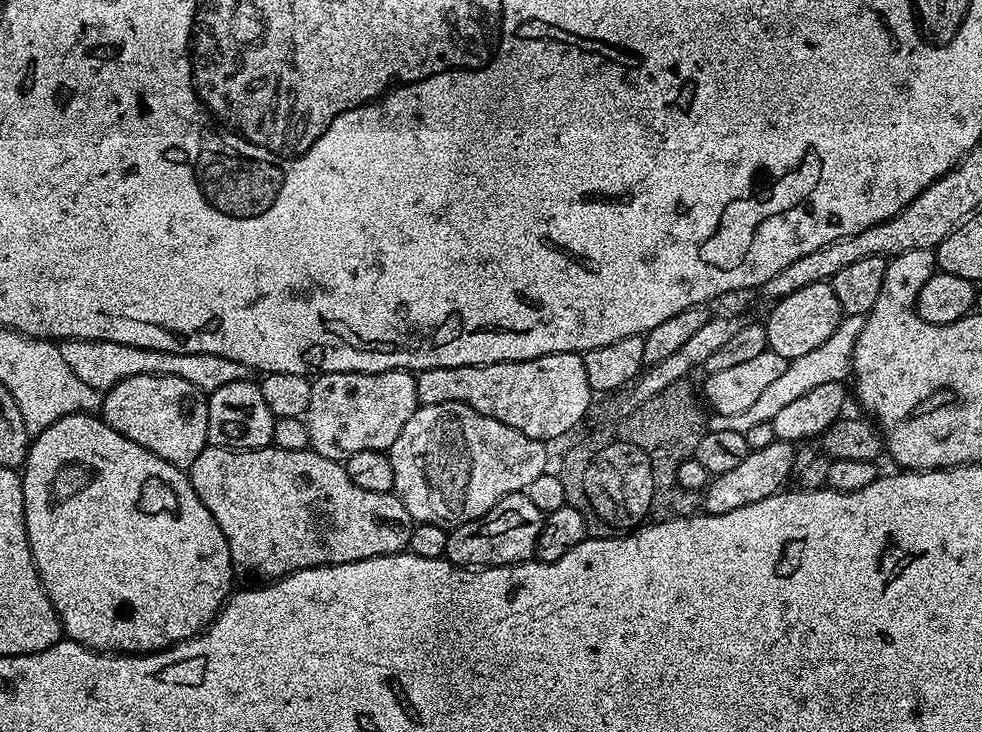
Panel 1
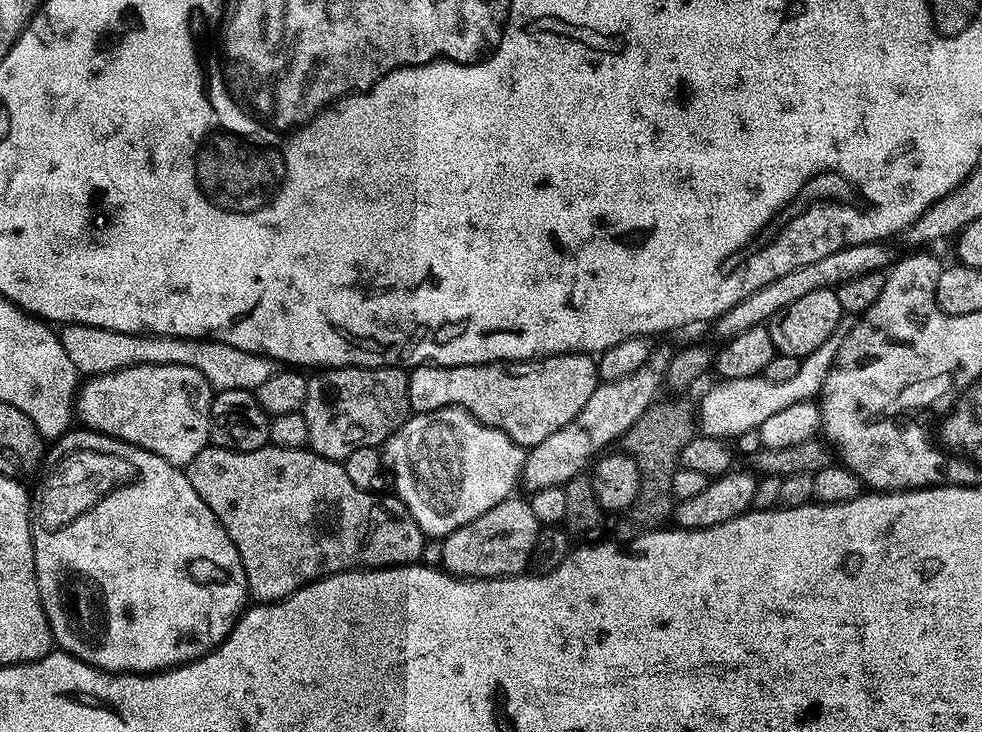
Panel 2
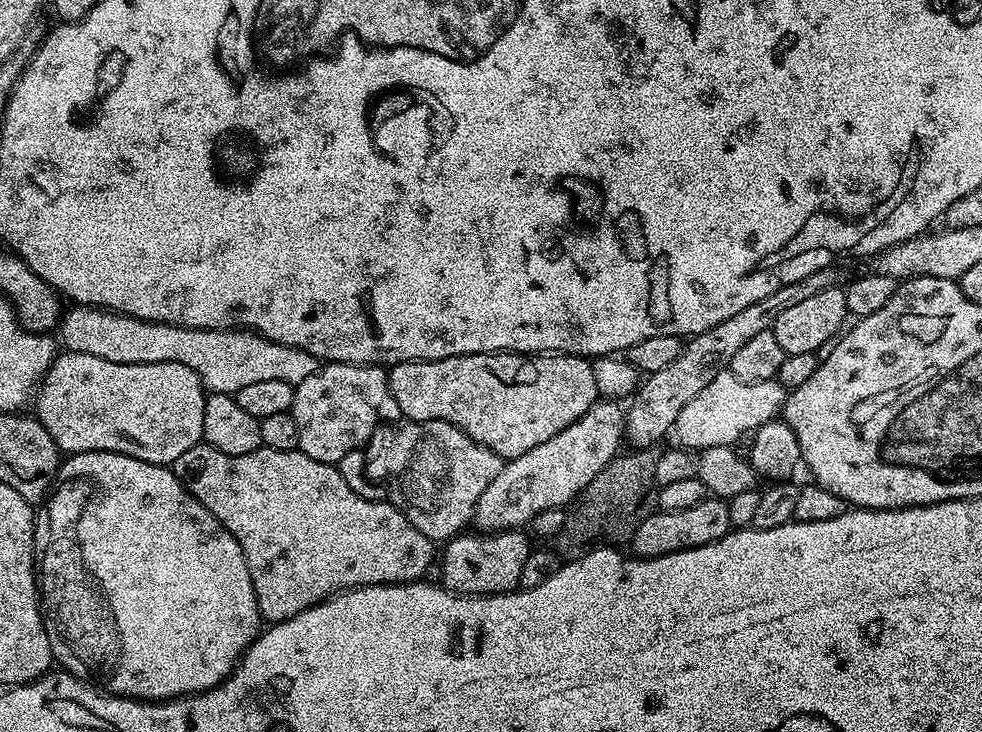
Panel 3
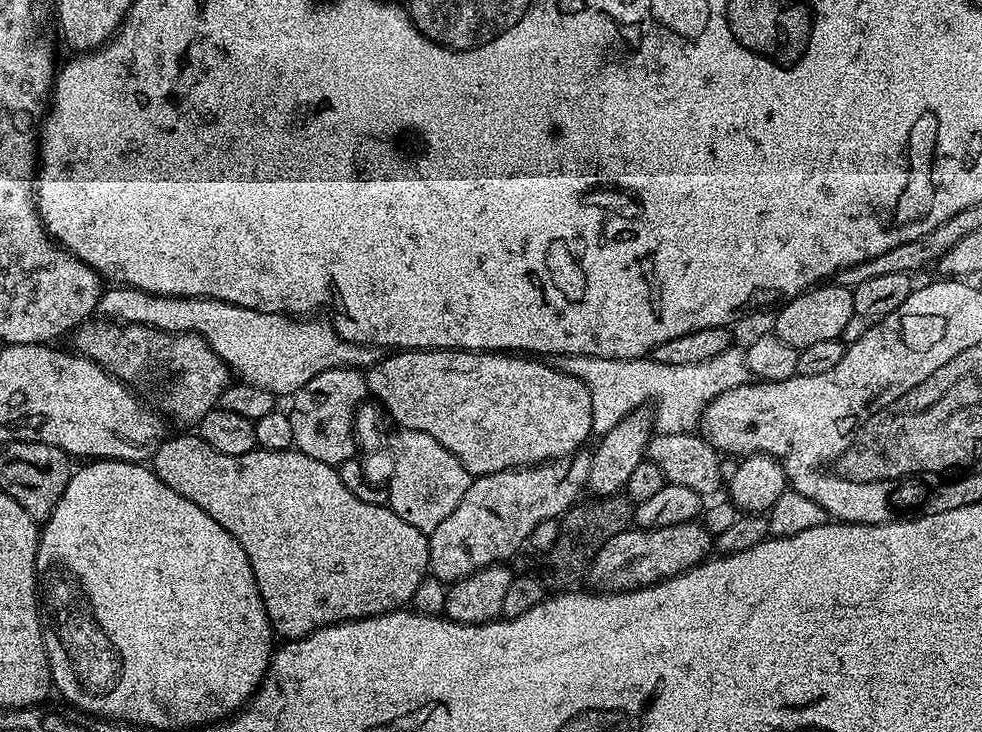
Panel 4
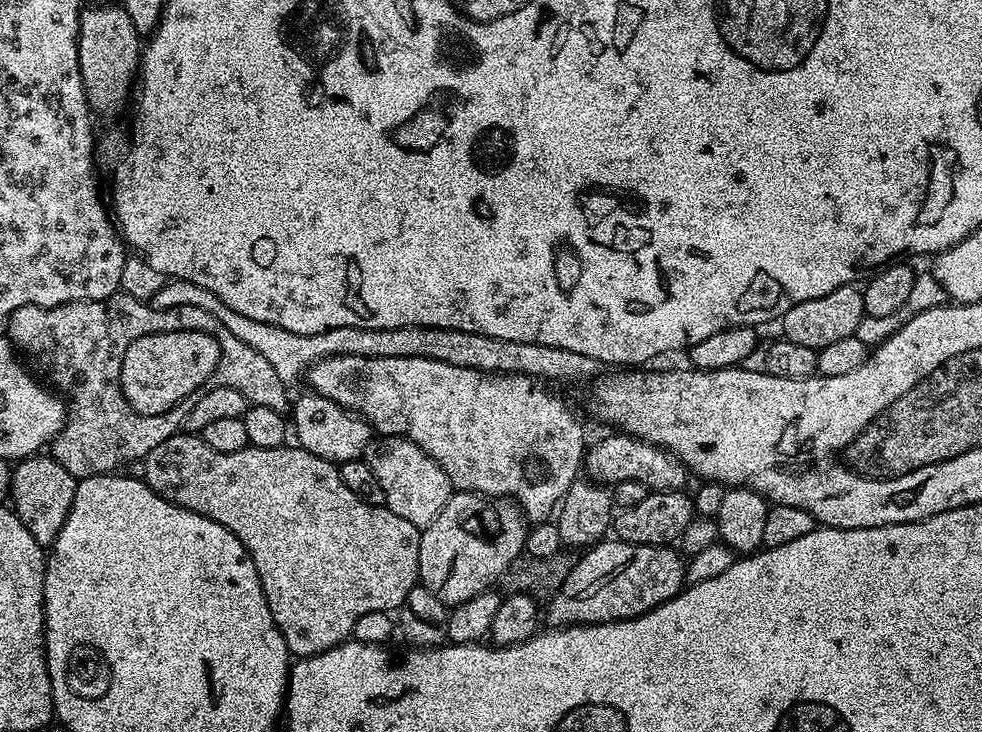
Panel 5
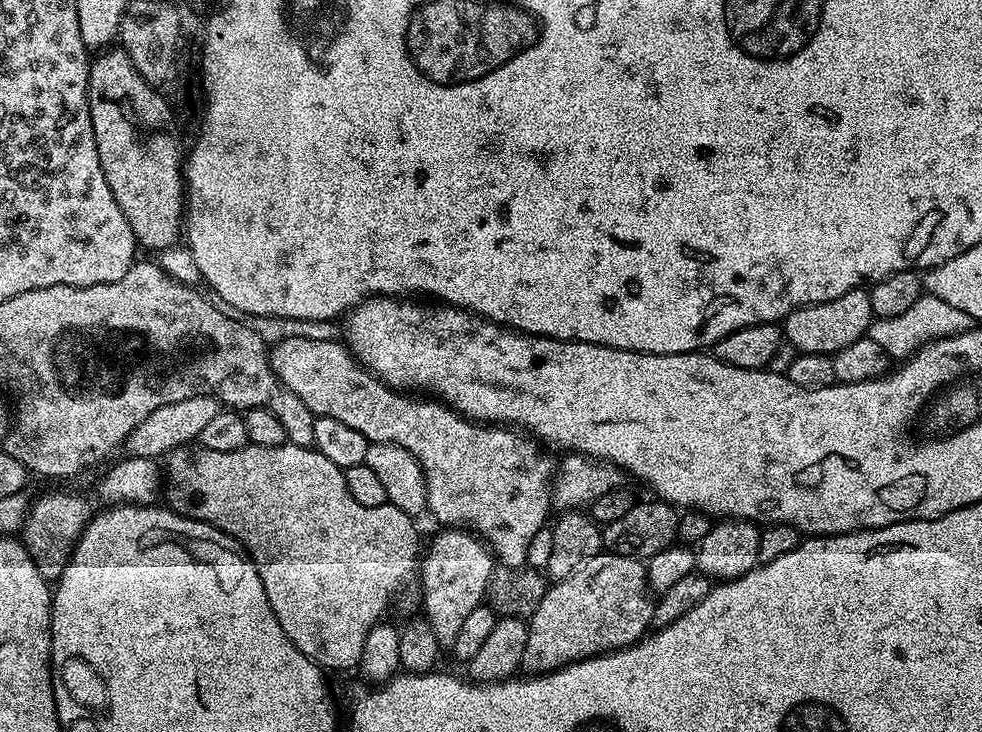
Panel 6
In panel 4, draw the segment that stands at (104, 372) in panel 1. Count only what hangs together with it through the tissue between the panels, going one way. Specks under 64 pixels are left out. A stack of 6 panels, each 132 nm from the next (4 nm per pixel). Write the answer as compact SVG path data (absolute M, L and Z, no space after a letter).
M112 286L109 290L101 291L98 312L105 321L121 324L144 324L147 328L156 328L159 332L193 332L198 334L222 358L233 373L236 372L245 384L262 386L262 390L270 390L278 398L295 396L310 378L335 368L358 368L367 370L381 359L381 349L367 344L355 344L336 333L331 323L316 318L293 318L282 312L260 312L242 306L234 306L221 300L207 300L205 296L154 296L151 292L143 292L127 286Z

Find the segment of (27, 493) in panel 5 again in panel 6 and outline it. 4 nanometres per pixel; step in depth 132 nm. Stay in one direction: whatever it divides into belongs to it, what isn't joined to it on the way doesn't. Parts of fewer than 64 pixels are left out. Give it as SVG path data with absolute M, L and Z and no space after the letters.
M52 492L29 507L22 529L22 543L30 554L34 566L38 566L44 580L59 581L62 570L68 564L72 551L76 549L76 544L80 541L80 535L88 525L89 519L87 498L75 496L72 492Z

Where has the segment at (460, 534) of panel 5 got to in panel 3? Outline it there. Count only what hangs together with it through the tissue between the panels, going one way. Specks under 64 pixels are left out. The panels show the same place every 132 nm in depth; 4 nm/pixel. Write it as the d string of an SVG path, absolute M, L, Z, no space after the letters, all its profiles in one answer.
M607 398L592 404L578 422L566 426L562 434L554 434L550 442L542 442L542 446L534 446L534 450L526 450L526 454L518 454L518 458L507 461L501 467L499 474L482 490L482 498L478 498L474 513L477 529L488 532L502 532L505 530L520 530L531 525L534 514L542 514L542 510L564 508L580 495L590 481L592 481L612 459L621 451L624 435L625 409L617 401Z

